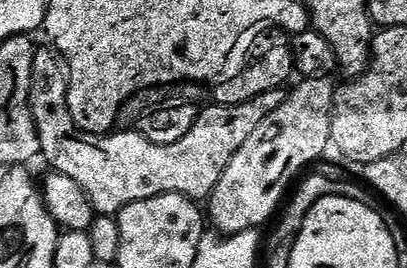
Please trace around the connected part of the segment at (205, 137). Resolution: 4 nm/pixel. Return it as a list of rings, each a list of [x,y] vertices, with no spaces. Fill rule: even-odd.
[[[52,45],[38,46],[35,69],[31,73],[31,113],[39,133],[41,155],[53,171],[63,173],[79,184],[97,215],[114,217],[135,201],[147,201],[160,195],[185,195],[194,201],[208,200],[215,185],[219,185],[219,177],[223,177],[223,169],[231,165],[231,157],[239,153],[243,141],[255,133],[257,126],[283,105],[286,96],[284,90],[278,89],[259,93],[259,97],[243,105],[209,105],[206,111],[205,108],[198,110],[195,125],[191,125],[187,137],[179,137],[179,141],[171,145],[155,145],[136,129],[117,129],[107,135],[79,129],[67,105],[68,88],[67,57]]]

